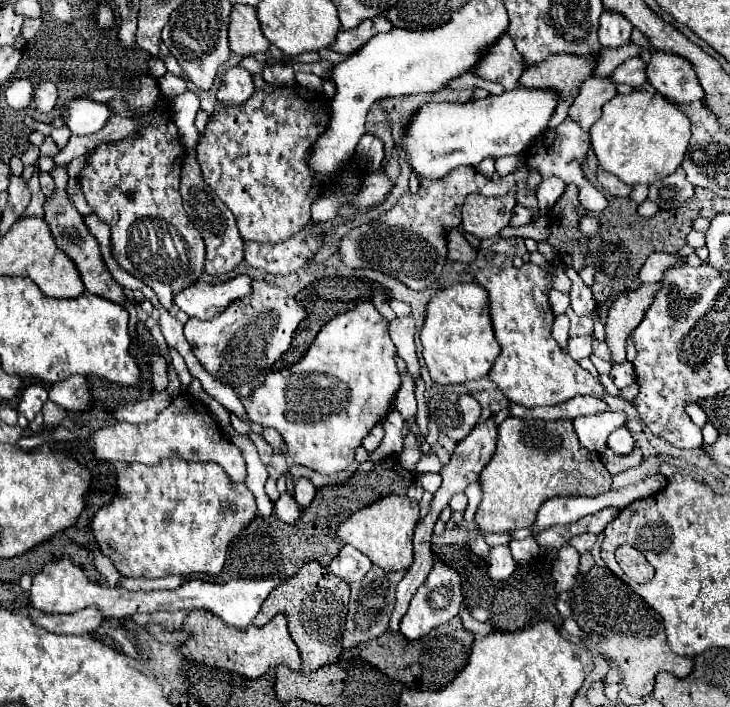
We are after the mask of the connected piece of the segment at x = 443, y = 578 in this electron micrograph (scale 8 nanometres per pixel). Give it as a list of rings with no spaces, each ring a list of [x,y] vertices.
[[[435,563],[435,565],[439,565],[439,567],[431,569],[431,573],[427,577],[427,583],[423,583],[417,589],[405,617],[401,619],[401,633],[407,639],[419,639],[419,637],[427,635],[431,629],[447,623],[455,615],[459,615],[459,609],[461,609],[461,603],[463,603],[463,591],[461,591],[459,575],[447,563]]]

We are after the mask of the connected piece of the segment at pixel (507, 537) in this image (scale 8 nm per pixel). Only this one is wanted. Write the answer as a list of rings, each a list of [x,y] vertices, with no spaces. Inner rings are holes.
[[[506,531],[505,533],[501,534],[485,534],[485,540],[487,544],[491,547],[497,545],[509,545],[511,542],[511,531]]]

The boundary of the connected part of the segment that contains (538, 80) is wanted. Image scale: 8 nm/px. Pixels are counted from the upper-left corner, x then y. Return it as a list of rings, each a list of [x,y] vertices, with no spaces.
[[[551,55],[541,65],[529,67],[519,77],[519,85],[527,89],[555,89],[559,93],[557,97],[557,109],[551,115],[549,127],[555,129],[569,111],[569,105],[579,93],[579,85],[591,75],[595,65],[595,59],[581,59],[575,55]]]

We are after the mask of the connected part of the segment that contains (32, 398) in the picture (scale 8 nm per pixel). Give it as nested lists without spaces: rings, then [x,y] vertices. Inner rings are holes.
[[[33,383],[33,385],[25,387],[17,411],[19,411],[19,415],[25,415],[29,421],[33,421],[35,415],[45,405],[45,401],[47,401],[47,389],[41,383]]]

